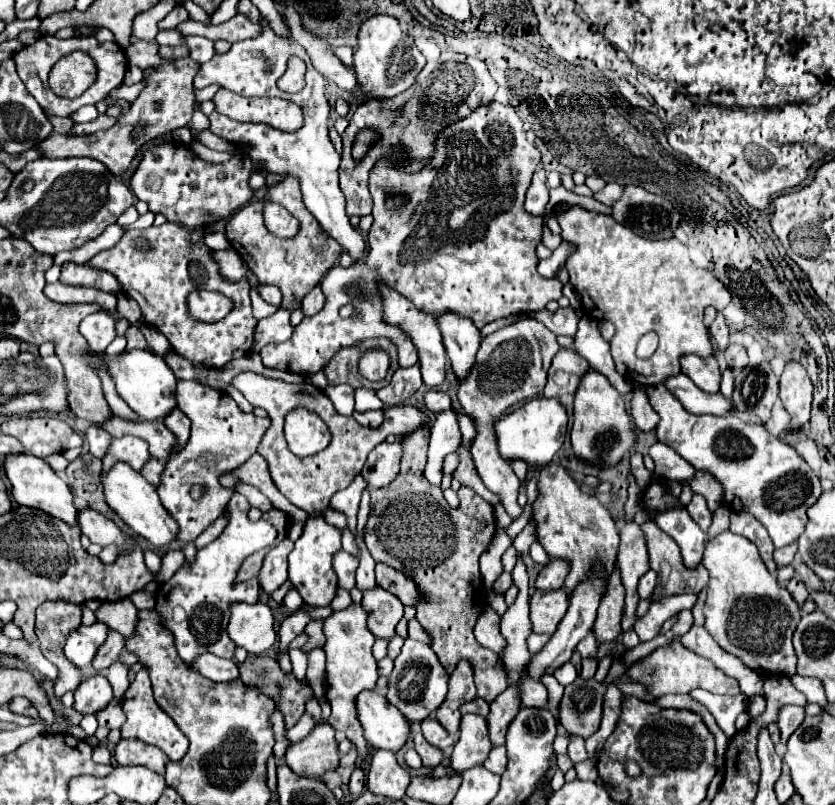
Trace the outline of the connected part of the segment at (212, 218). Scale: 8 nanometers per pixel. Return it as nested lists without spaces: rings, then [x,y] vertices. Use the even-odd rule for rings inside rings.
[[[161,142],[151,152],[145,152],[131,178],[131,192],[137,200],[147,202],[153,214],[165,214],[169,222],[195,228],[229,218],[233,210],[247,204],[253,196],[247,184],[253,172],[253,162],[241,154],[233,154],[227,164],[207,164],[193,152],[181,152],[179,144]]]

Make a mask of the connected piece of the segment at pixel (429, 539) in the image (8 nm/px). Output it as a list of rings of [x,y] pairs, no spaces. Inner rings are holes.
[[[421,424],[421,428],[417,428],[417,432],[411,432],[409,436],[405,436],[401,440],[403,458],[401,458],[399,476],[389,486],[379,488],[379,490],[371,490],[371,514],[369,514],[369,520],[365,526],[365,544],[371,552],[371,556],[375,558],[375,562],[389,564],[391,568],[405,574],[407,578],[411,578],[417,584],[419,594],[421,594],[419,604],[415,606],[417,608],[417,620],[431,634],[433,652],[437,654],[439,662],[443,664],[443,668],[447,672],[453,672],[459,660],[469,660],[473,664],[473,678],[475,678],[475,686],[477,686],[477,696],[491,704],[507,688],[505,670],[497,662],[497,654],[483,648],[475,640],[473,626],[485,608],[485,600],[481,598],[483,580],[481,580],[477,560],[479,560],[479,554],[483,554],[483,550],[487,550],[491,538],[495,536],[497,526],[495,526],[495,518],[491,514],[489,502],[485,502],[481,496],[477,496],[471,488],[462,485],[458,490],[459,506],[451,508],[447,504],[447,500],[443,498],[441,488],[431,486],[425,480],[425,476],[421,472],[421,444],[429,444],[429,432],[431,432],[429,424]]]

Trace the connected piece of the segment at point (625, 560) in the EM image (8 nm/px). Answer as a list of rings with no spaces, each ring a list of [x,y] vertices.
[[[625,522],[625,526],[621,528],[621,544],[619,544],[619,554],[617,554],[617,564],[619,564],[621,582],[627,590],[625,614],[623,614],[623,622],[621,622],[623,630],[627,630],[635,622],[635,608],[639,602],[637,580],[649,570],[649,554],[647,554],[645,538],[639,532],[639,524],[635,524],[635,522]]]

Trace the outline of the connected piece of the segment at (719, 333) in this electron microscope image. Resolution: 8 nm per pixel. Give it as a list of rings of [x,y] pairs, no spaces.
[[[717,314],[715,322],[709,326],[709,330],[711,330],[711,336],[713,336],[715,342],[717,342],[717,350],[725,350],[727,344],[729,344],[729,328],[727,328],[727,324],[725,324],[723,314]]]

